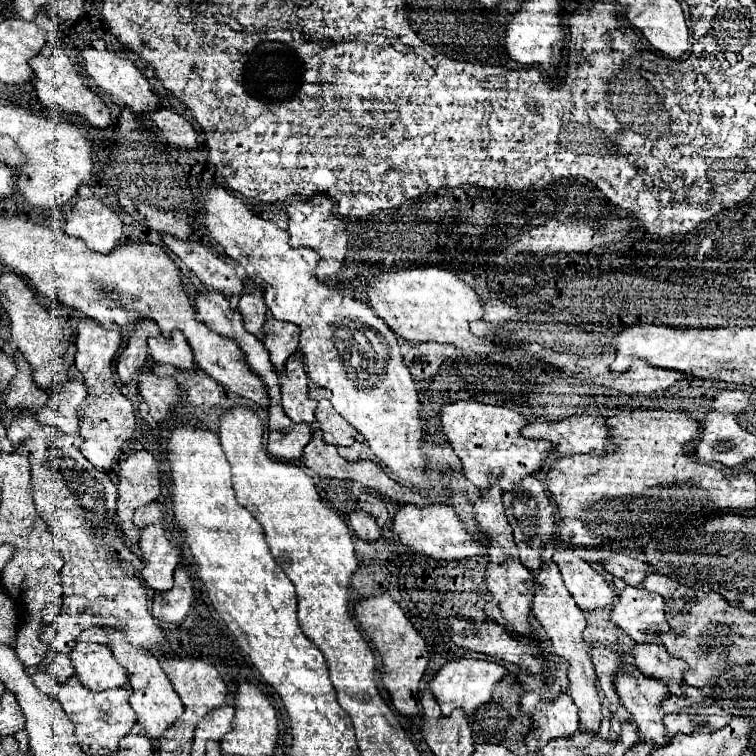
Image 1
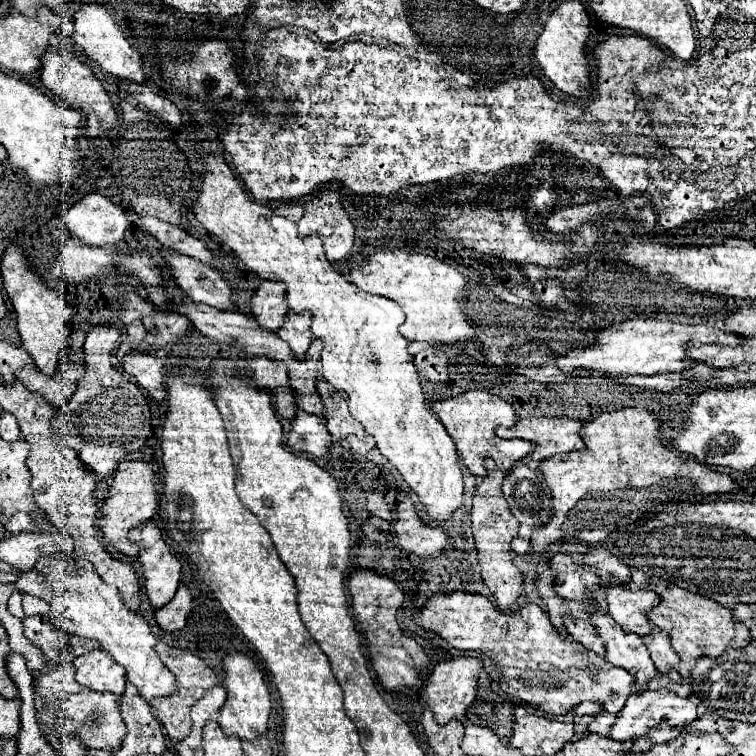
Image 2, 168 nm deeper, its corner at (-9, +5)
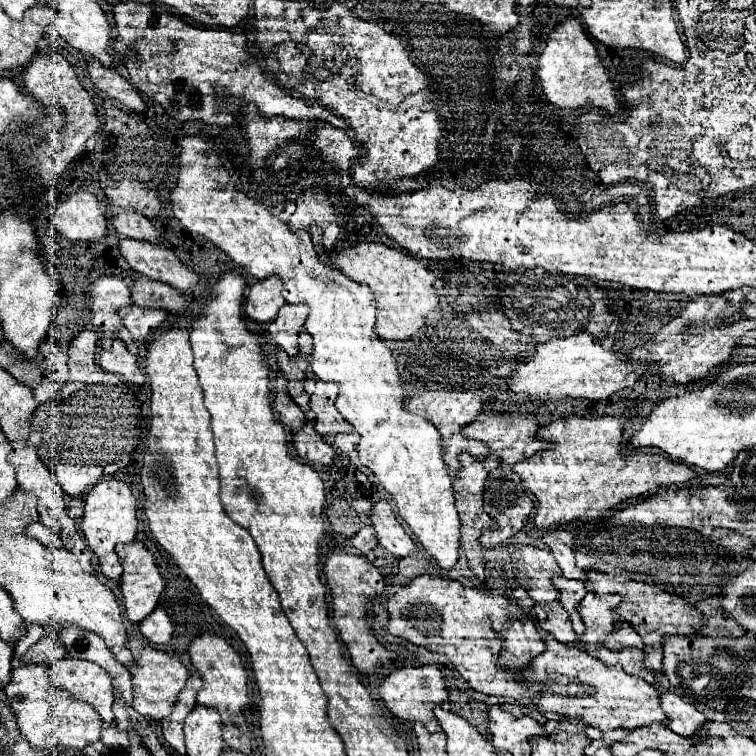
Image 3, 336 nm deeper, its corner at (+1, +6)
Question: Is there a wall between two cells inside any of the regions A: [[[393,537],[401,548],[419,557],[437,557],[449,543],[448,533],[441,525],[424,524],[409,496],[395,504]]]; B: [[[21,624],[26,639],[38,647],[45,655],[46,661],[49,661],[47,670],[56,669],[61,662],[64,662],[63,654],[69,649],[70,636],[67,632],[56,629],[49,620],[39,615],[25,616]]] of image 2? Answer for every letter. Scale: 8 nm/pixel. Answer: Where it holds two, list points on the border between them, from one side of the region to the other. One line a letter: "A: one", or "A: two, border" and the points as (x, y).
A: one
B: one

